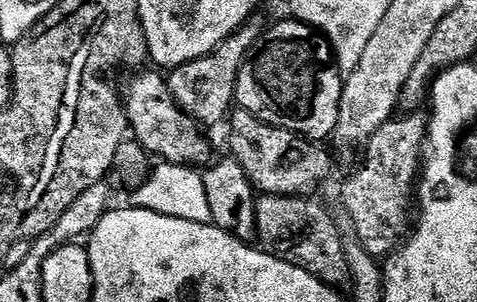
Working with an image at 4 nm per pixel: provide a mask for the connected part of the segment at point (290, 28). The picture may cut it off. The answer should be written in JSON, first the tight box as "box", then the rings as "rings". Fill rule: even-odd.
{"box":[234,18,344,142],"rings":[[[297,18],[289,19],[282,20],[271,28],[269,25],[262,37],[255,42],[236,78],[234,98],[239,109],[251,112],[262,123],[282,127],[309,141],[322,142],[320,140],[326,140],[337,133],[344,76],[338,70],[329,40],[309,24],[303,24]]]}

